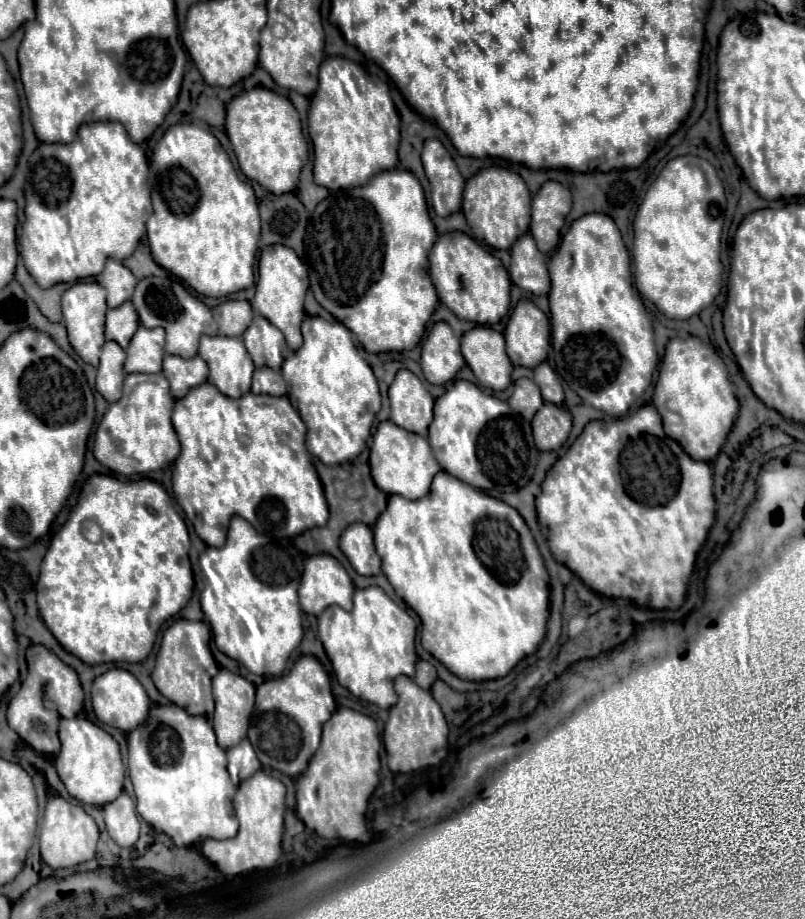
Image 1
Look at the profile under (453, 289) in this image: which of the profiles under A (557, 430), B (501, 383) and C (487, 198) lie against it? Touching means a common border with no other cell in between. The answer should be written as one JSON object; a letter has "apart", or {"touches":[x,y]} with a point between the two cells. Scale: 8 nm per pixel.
{"A":"apart","B":{"touches":[483,325]},"C":{"touches":[480,242]}}

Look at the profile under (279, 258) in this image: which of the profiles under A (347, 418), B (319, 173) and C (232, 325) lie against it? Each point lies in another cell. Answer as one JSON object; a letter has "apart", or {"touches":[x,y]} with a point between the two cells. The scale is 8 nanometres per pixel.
{"A":{"touches":[301,335]},"B":"apart","C":{"touches":[251,307]}}

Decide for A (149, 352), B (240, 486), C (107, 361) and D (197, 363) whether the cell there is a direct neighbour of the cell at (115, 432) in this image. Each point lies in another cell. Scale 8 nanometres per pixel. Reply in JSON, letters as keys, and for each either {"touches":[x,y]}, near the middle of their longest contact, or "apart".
{"A":{"touches":[143,373]},"B":{"touches":[175,433]},"C":{"touches":[121,390]},"D":{"touches":[168,384]}}

